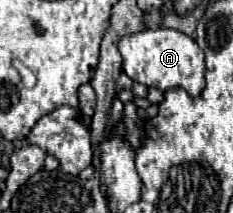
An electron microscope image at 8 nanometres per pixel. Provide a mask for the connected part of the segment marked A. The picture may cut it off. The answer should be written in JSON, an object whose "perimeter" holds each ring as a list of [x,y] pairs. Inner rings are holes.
{"perimeter":[[[145,29],[125,35],[119,41],[119,53],[123,57],[123,71],[147,87],[161,91],[171,87],[183,87],[191,97],[201,95],[205,87],[205,61],[197,43],[177,29]]]}

